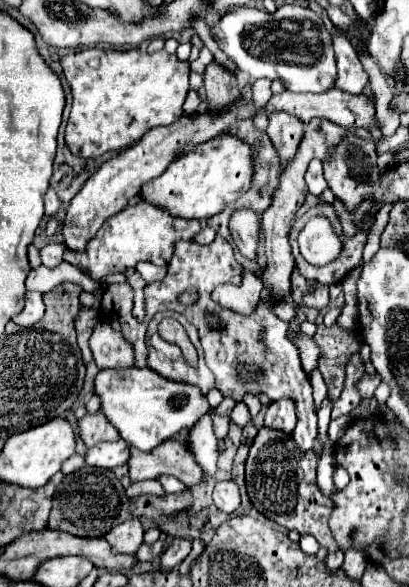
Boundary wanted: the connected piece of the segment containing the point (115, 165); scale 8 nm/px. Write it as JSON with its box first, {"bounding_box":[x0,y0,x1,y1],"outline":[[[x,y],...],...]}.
{"bounding_box":[62,102,256,252],"outline":[[[238,102],[226,114],[220,114],[220,116],[198,114],[196,118],[182,116],[172,126],[162,126],[162,128],[156,128],[156,130],[150,130],[148,134],[144,134],[144,138],[140,142],[136,142],[136,146],[130,146],[122,154],[106,160],[88,178],[88,182],[82,186],[82,190],[72,198],[72,202],[66,210],[66,216],[62,220],[64,244],[74,252],[84,252],[88,242],[100,230],[100,226],[110,216],[118,214],[128,204],[128,200],[140,192],[140,188],[146,182],[154,180],[156,176],[160,176],[168,168],[168,164],[174,160],[172,150],[180,150],[180,146],[188,146],[192,150],[196,144],[212,140],[216,134],[222,134],[224,130],[228,130],[238,118],[254,118],[254,114],[256,112],[254,112],[252,104],[242,106],[242,102]]]}

